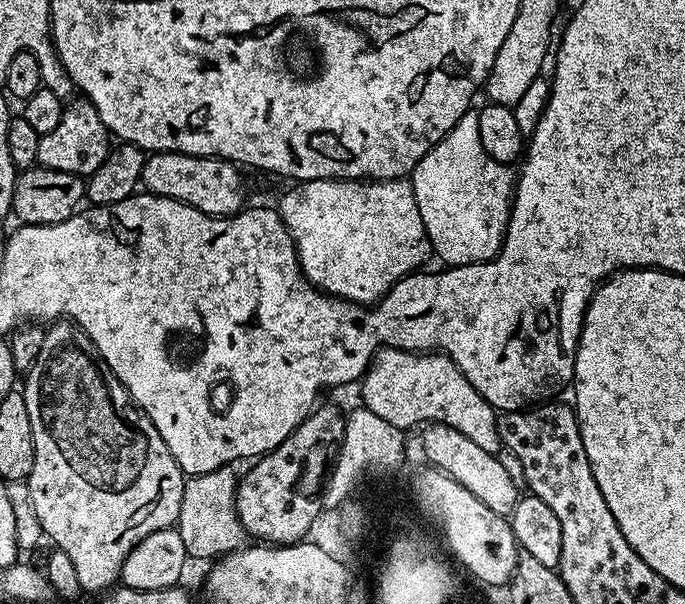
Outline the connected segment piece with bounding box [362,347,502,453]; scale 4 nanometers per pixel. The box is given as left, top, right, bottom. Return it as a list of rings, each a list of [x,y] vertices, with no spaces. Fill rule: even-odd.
[[[385,347],[363,377],[363,384],[363,407],[393,426],[410,430],[415,424],[445,424],[458,430],[458,434],[466,434],[466,438],[482,446],[482,450],[501,451],[500,436],[496,432],[496,409],[466,382],[464,372],[458,370],[456,363],[443,354],[417,354]]]

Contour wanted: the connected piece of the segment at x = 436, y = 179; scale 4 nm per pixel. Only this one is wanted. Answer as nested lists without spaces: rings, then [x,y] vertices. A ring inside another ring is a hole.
[[[479,111],[464,112],[449,132],[445,132],[442,139],[416,163],[410,177],[414,198],[418,202],[418,214],[422,214],[424,235],[434,256],[437,256],[444,266],[484,264],[495,258],[500,253],[508,219],[512,213],[517,173],[509,165],[486,154],[478,131],[479,117]]]

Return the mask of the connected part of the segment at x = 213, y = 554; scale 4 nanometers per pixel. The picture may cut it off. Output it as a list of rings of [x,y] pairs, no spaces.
[[[224,465],[216,471],[185,479],[176,529],[189,559],[214,560],[247,545],[247,532],[237,516],[236,488],[239,479],[234,471],[231,465]]]

